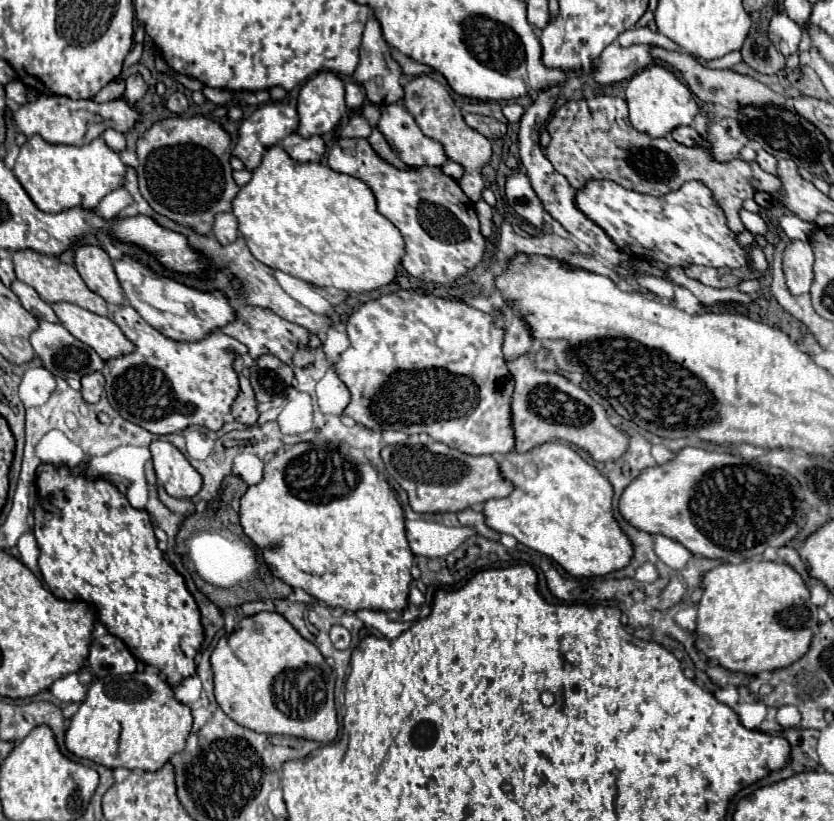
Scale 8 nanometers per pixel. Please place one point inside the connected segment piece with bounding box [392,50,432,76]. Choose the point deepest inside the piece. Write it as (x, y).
(411, 68)

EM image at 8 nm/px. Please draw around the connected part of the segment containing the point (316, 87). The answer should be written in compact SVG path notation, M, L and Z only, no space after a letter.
M318 72L298 94L298 134L302 138L326 134L336 128L344 112L344 82L334 72Z

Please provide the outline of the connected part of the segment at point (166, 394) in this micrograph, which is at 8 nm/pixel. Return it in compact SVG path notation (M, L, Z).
M122 306L114 314L114 322L134 342L136 350L128 356L106 362L102 374L106 378L106 396L110 406L126 420L142 426L152 434L182 432L188 426L204 426L212 432L220 430L224 416L240 392L238 374L232 368L234 354L244 356L244 344L214 330L194 344L176 342L148 326L132 306Z

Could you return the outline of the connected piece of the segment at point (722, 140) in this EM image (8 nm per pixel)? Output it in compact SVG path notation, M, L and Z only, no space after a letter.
M738 118L716 120L708 126L708 138L712 142L712 154L720 162L736 158L748 142Z

